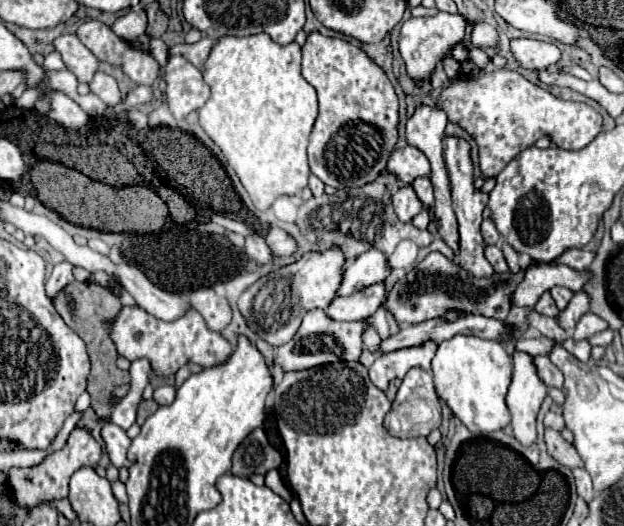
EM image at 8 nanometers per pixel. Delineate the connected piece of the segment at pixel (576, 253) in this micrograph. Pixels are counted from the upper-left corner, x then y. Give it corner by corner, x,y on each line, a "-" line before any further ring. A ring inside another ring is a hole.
569,248
559,258
555,258
551,264
565,264
573,270
585,270
591,264
593,256
595,256
593,252
587,252
587,250
581,250
581,248

